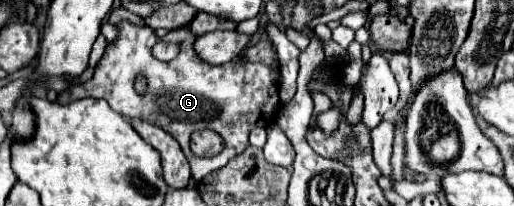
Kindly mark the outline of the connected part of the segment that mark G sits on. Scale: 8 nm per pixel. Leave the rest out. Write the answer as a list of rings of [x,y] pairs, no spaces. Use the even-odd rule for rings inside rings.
[[[129,21],[119,23],[119,39],[105,51],[103,59],[95,67],[95,75],[87,83],[73,85],[71,91],[65,91],[59,95],[59,103],[71,103],[75,99],[95,97],[105,99],[111,109],[121,113],[129,119],[143,119],[151,125],[157,125],[165,129],[169,135],[173,135],[189,165],[191,175],[195,181],[201,181],[211,171],[221,169],[227,165],[231,157],[237,153],[243,153],[249,145],[249,133],[253,127],[269,125],[275,111],[265,111],[265,105],[269,105],[271,95],[271,107],[281,107],[279,101],[279,71],[269,69],[265,63],[225,63],[225,65],[211,65],[199,59],[199,55],[193,51],[197,35],[193,35],[187,27],[185,29],[173,29],[171,31],[171,43],[179,45],[179,55],[171,63],[157,61],[151,55],[151,47],[157,43],[157,37],[153,29],[149,27],[135,27]],[[137,73],[147,75],[147,93],[145,97],[139,97],[133,89],[133,79]],[[199,129],[211,129],[217,135],[223,137],[225,147],[221,153],[217,153],[213,159],[201,159],[191,153],[189,141],[191,133]]]

